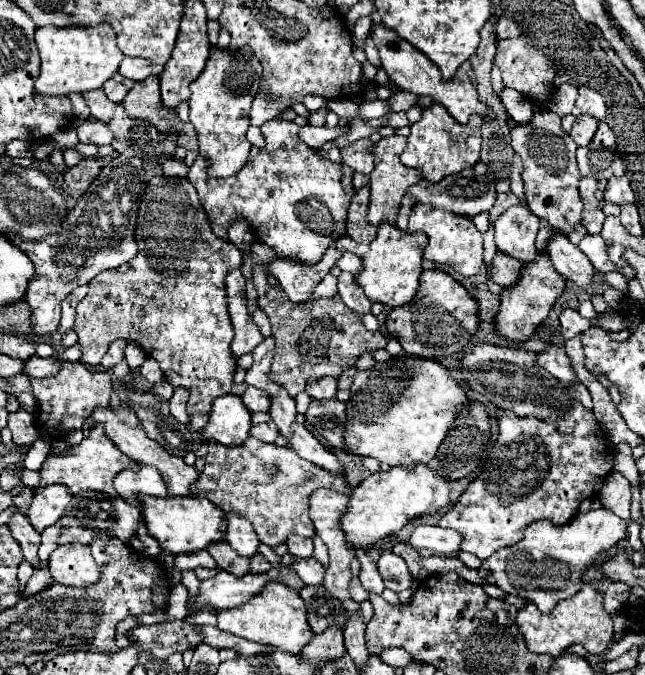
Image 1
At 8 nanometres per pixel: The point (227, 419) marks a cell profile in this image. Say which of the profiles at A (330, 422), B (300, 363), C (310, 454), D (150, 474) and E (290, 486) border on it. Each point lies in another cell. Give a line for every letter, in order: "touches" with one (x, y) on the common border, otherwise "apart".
A: apart
B: apart
C: apart
D: apart
E: touches (227, 445)

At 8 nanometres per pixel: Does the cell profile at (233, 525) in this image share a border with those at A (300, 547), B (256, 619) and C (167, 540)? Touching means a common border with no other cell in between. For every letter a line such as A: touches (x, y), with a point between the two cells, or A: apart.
A: apart
B: apart
C: touches (224, 526)

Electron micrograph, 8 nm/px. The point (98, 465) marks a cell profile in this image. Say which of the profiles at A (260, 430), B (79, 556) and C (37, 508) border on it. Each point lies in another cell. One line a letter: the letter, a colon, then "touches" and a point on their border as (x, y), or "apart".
A: apart
B: apart
C: touches (54, 484)

